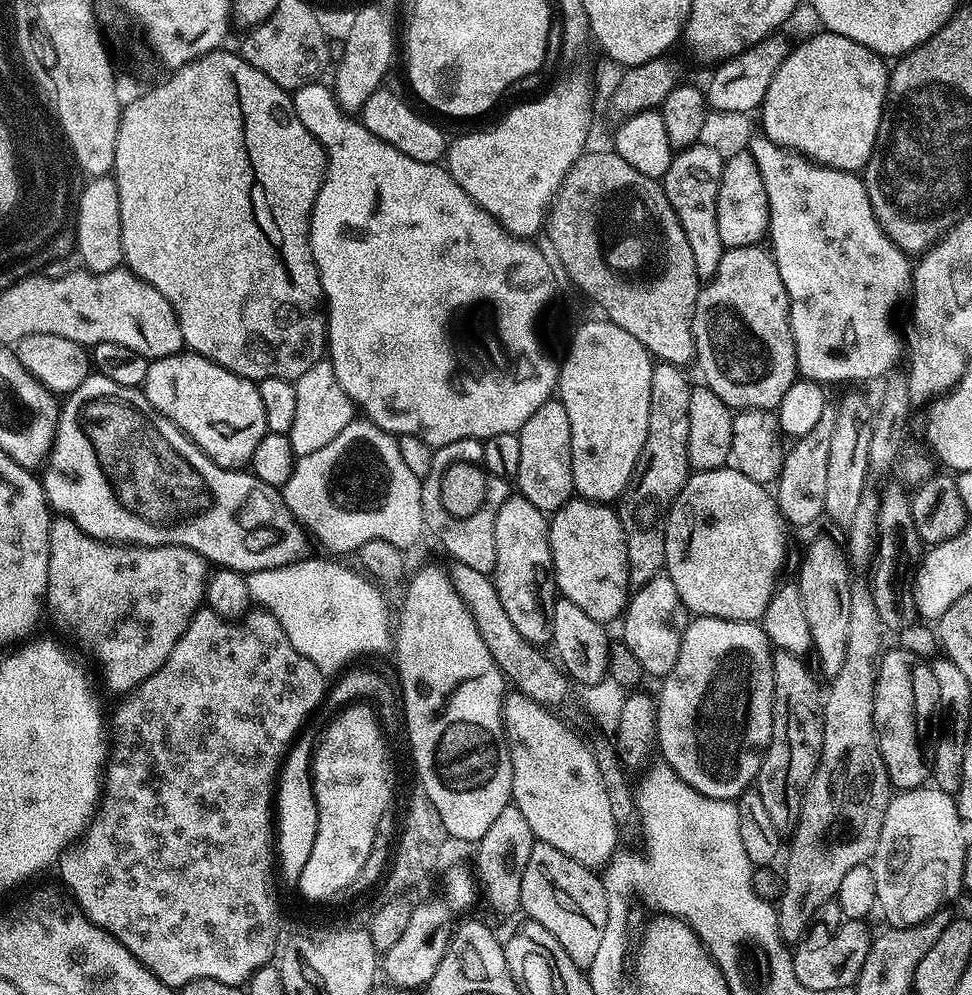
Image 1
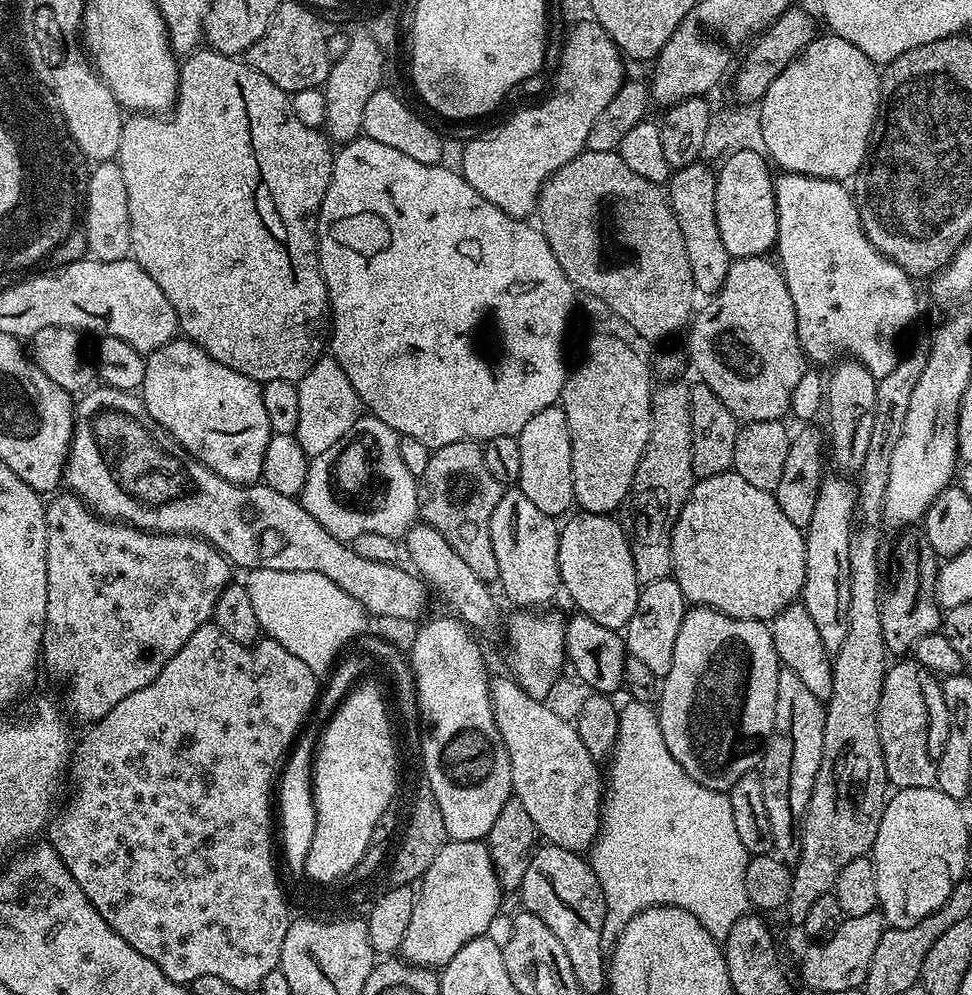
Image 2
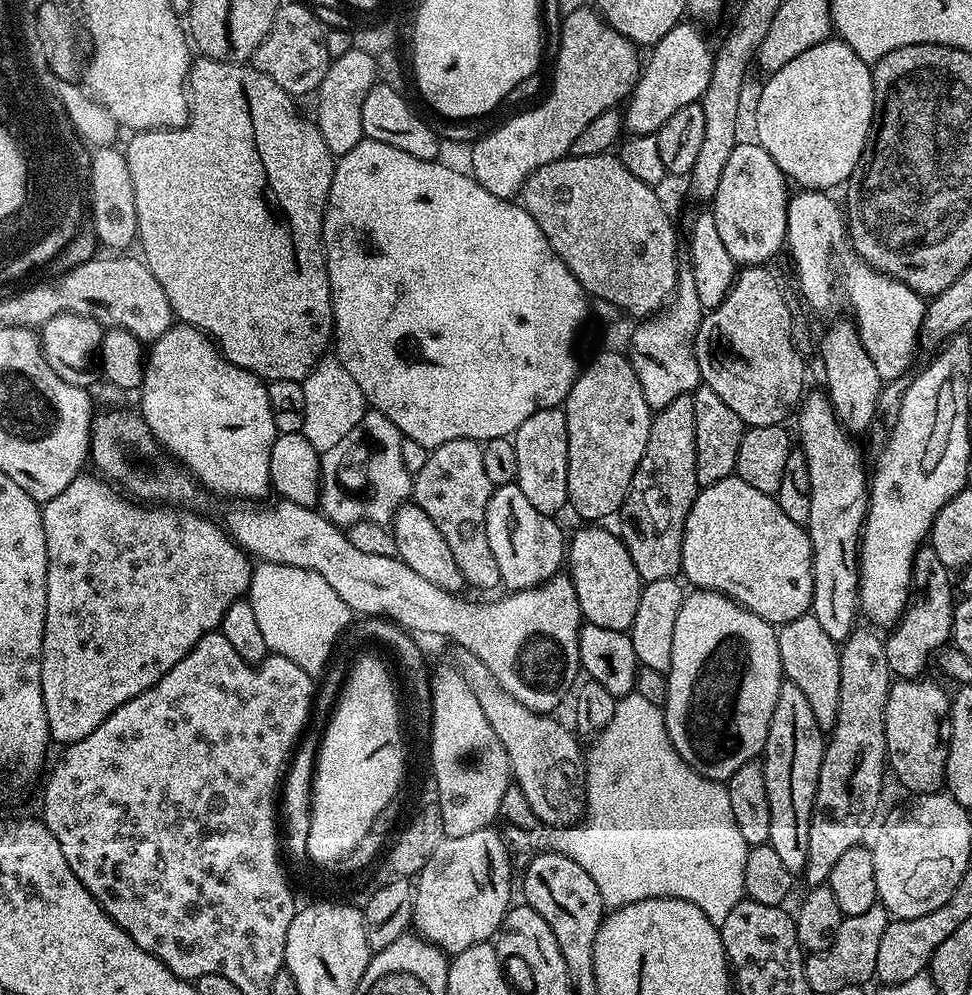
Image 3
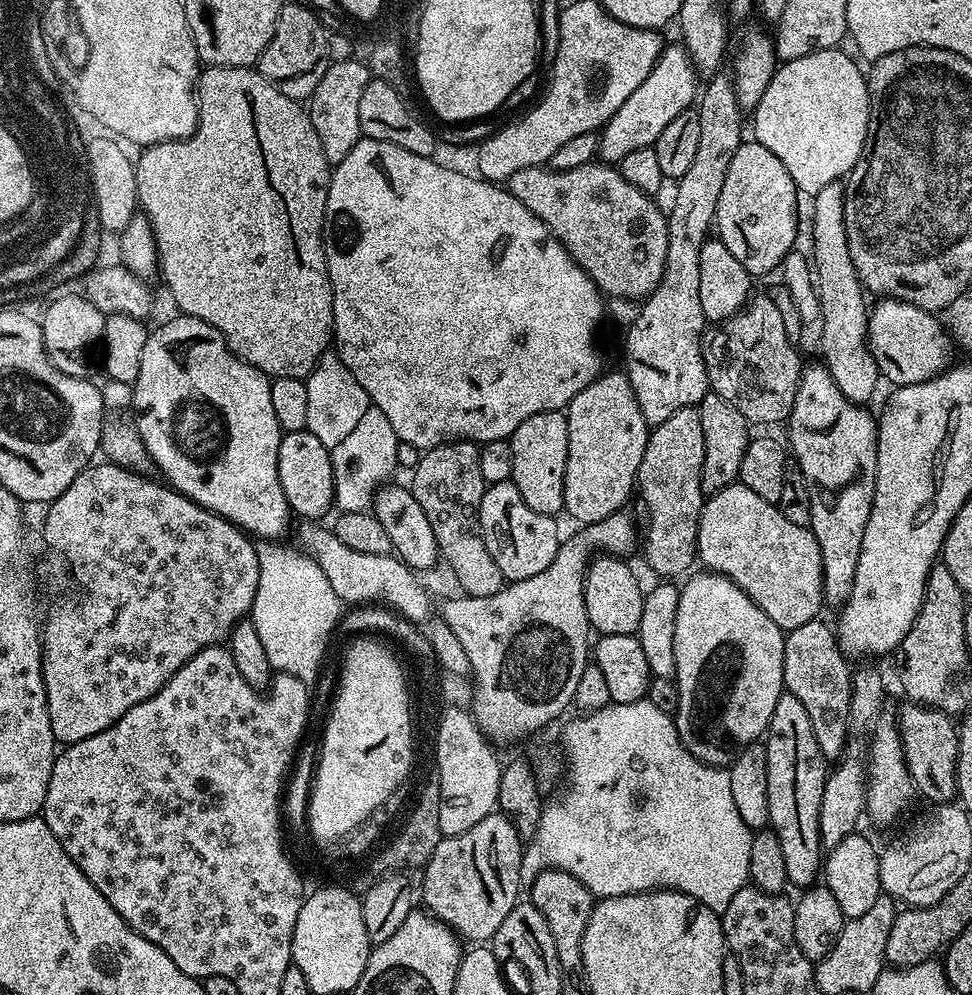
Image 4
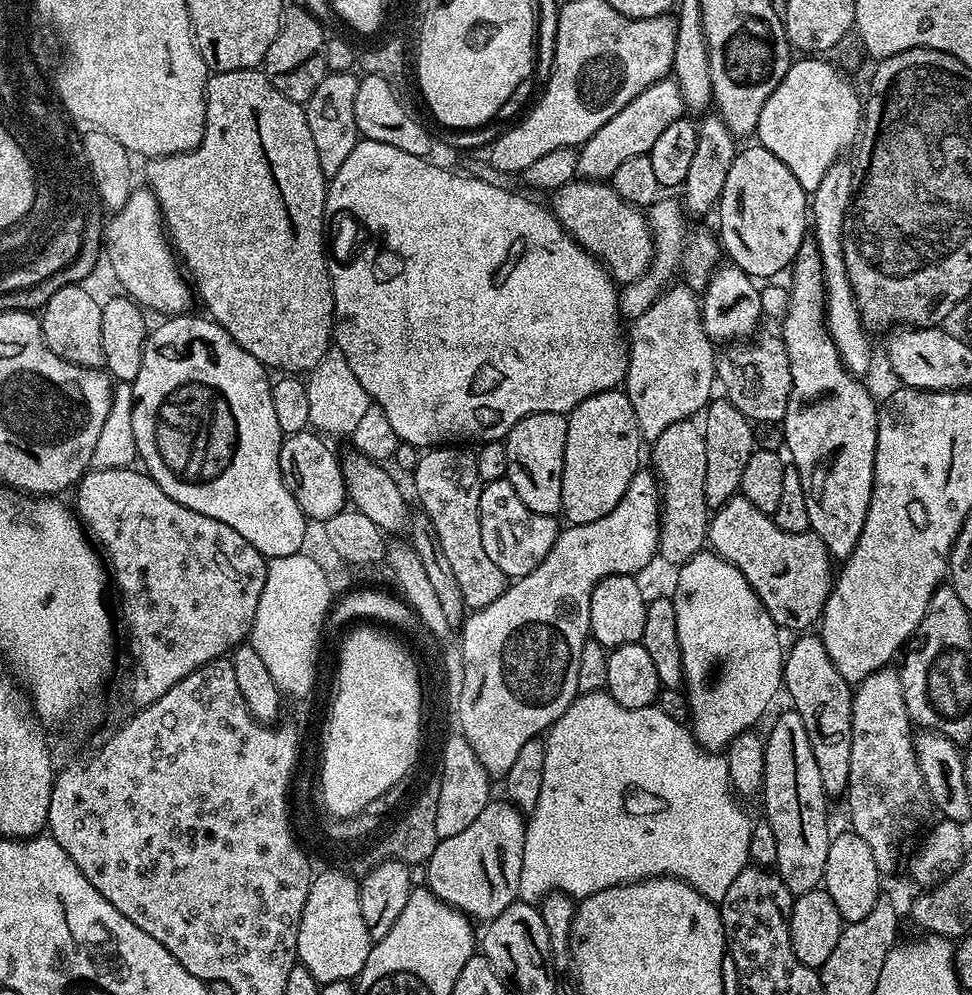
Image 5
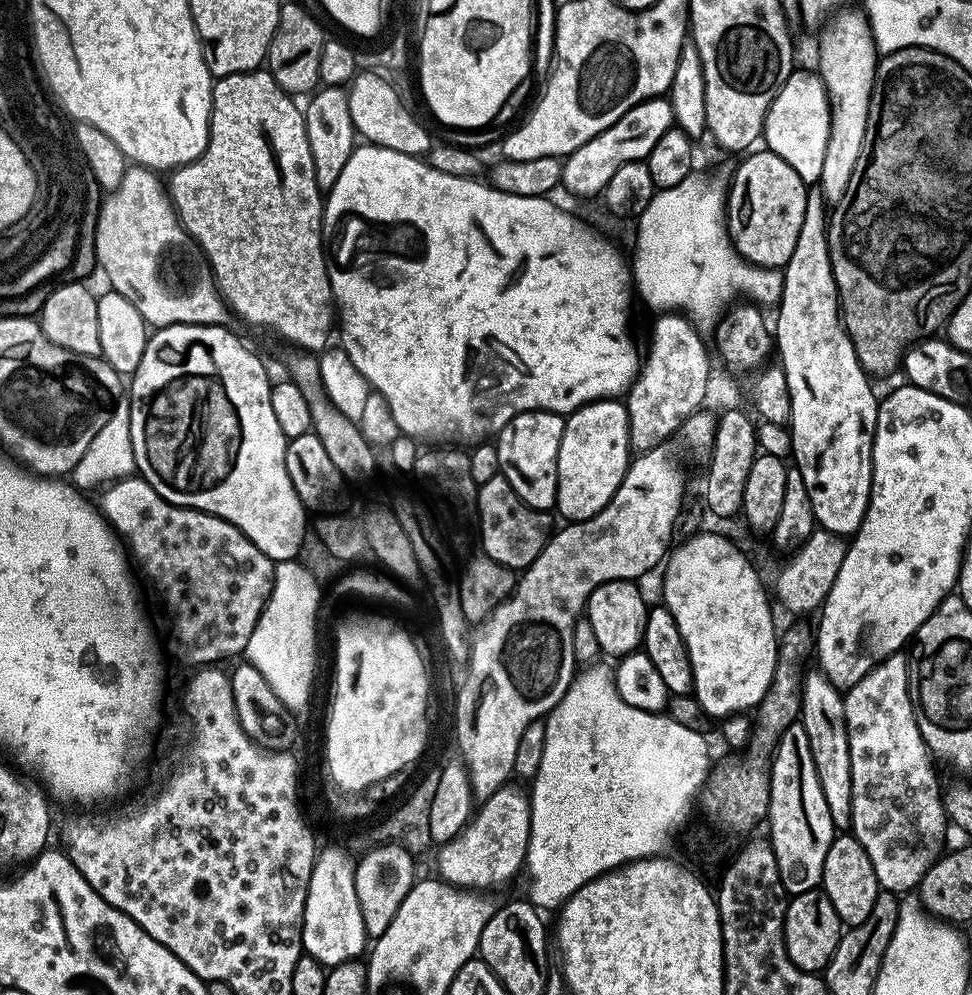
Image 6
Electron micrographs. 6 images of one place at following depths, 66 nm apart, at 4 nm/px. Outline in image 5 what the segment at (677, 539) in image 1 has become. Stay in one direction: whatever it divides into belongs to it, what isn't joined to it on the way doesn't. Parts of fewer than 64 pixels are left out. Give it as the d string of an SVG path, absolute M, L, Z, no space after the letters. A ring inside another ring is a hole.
M737 494L711 513L707 543L711 551L742 572L777 628L800 634L819 621L828 601L826 585L833 579L834 561L818 534L811 530L790 534L778 527L769 513L760 512L758 506Z

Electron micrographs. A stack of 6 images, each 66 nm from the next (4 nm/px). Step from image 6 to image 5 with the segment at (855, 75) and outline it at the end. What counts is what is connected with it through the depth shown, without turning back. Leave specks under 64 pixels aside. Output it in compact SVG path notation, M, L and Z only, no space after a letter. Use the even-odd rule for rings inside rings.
M837 162L826 170L822 182L818 182L818 190L810 194L810 236L815 240L822 258L822 274L824 275L824 324L828 328L830 338L838 350L845 370L856 378L864 378L868 367L872 364L872 350L868 346L866 329L860 322L858 302L854 298L854 290L850 286L850 278L846 274L846 262L842 258L842 230L848 217L848 207L852 204L854 181L852 164Z

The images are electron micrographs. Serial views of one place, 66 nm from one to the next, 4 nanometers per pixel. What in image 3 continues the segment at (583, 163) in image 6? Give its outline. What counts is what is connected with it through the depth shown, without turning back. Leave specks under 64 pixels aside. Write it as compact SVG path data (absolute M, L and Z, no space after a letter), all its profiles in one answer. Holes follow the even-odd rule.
M692 22L678 23L662 34L657 44L651 45L649 52L652 53L643 61L640 76L622 112L625 129L631 135L655 134L682 106L690 106L703 98L706 86L710 86L714 48L695 27L699 28Z

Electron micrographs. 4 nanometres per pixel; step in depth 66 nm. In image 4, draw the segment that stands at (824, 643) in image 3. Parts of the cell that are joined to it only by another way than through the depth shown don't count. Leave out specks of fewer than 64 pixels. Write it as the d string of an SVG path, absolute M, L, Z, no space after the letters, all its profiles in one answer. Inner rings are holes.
M817 618L797 628L787 629L784 637L784 687L787 695L798 698L810 718L814 739L818 742L825 761L835 762L850 743L850 702L852 701L852 674L845 656L836 641L836 633Z

